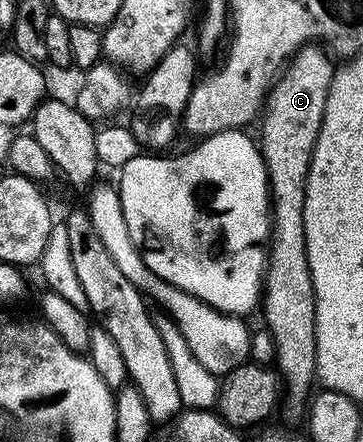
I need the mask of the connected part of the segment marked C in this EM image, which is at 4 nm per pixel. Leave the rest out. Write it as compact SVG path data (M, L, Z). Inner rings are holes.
M318 44L303 46L267 94L258 124L257 146L267 170L271 200L271 237L267 248L267 270L263 273L261 312L267 322L265 329L275 342L274 366L285 388L281 415L283 411L287 419L299 419L302 415L304 418L312 394L311 382L314 384L317 379L317 309L305 241L305 185L325 117L327 90L331 87L333 66L329 58L330 54Z

